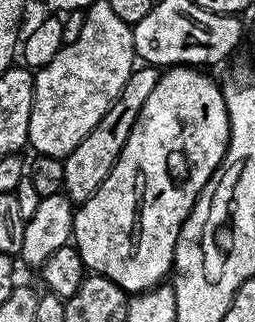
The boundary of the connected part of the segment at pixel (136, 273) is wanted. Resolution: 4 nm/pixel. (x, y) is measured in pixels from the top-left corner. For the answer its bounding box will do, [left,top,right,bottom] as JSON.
[72,65,230,295]

